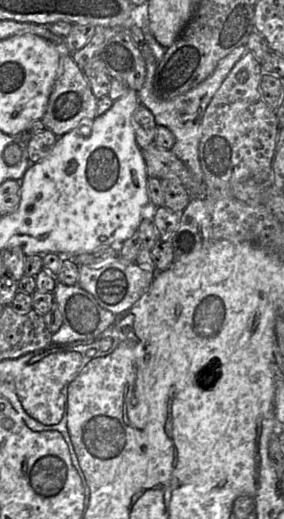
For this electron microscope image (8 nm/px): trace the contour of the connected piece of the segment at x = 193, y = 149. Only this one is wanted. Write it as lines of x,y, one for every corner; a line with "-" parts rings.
147,42
140,49
145,61
146,77
142,88
138,91
139,103
152,112
157,125
167,127
173,133
175,144
171,151
184,163
191,172
193,180
199,184
203,181
203,172
199,161
199,143
202,137
202,123
205,110
229,72
248,50
246,45
234,49
222,58
211,75
197,86
170,100
161,100
153,93
153,79
157,68
157,60

